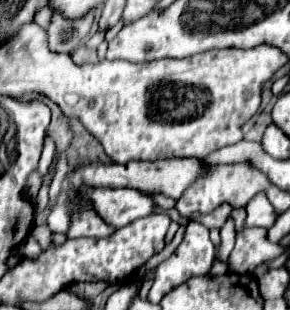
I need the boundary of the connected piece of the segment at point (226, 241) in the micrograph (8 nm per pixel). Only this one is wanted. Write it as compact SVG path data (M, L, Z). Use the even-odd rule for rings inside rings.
M230 216L220 230L221 247L217 257L218 261L228 264L228 258L235 245L236 230L235 224Z

